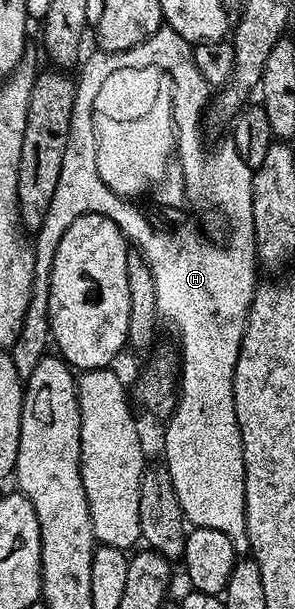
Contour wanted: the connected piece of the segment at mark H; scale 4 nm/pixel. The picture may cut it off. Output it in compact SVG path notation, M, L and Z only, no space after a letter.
M166 24L159 27L157 32L153 32L153 36L149 36L141 44L137 44L133 48L129 48L125 52L113 52L112 54L104 54L102 52L95 52L95 55L88 60L87 63L82 63L83 71L77 74L77 85L75 87L75 103L73 104L73 116L71 117L71 131L69 132L69 140L67 141L67 147L65 148L65 160L61 160L61 176L57 176L57 192L53 192L53 200L49 204L49 212L45 212L45 220L41 224L41 228L37 231L33 238L33 245L35 248L35 290L39 292L46 292L51 288L51 265L53 264L53 256L57 252L57 244L61 244L61 236L65 232L65 228L69 228L69 224L73 224L73 220L77 220L77 216L85 216L86 214L100 214L105 216L109 220L113 220L120 228L123 229L124 235L134 245L137 250L142 254L144 260L147 262L149 268L152 270L153 281L157 290L157 308L159 309L159 318L165 320L165 318L175 318L175 326L179 329L179 350L181 355L181 385L177 390L177 401L175 403L175 411L172 412L171 417L166 419L165 426L167 431L163 434L163 450L167 453L167 459L165 459L165 465L169 476L173 476L173 488L177 488L177 500L181 500L181 508L183 514L187 517L188 523L192 527L200 526L201 528L217 528L217 532L225 532L225 536L229 536L229 540L235 542L236 551L243 552L248 549L247 544L247 517L245 516L245 460L243 459L243 441L241 440L241 432L239 431L239 425L237 424L237 412L233 408L233 376L235 374L223 374L223 362L215 362L215 358L237 358L241 352L241 340L243 339L243 333L247 327L247 313L251 307L251 301L255 298L255 291L257 289L257 281L255 282L255 270L257 271L257 255L255 252L255 233L253 232L253 188L251 187L251 175L252 171L245 164L245 160L241 160L241 156L237 156L235 146L230 140L223 140L223 143L215 150L215 155L211 160L204 161L203 172L207 174L208 180L210 180L217 192L219 202L223 205L223 210L226 210L227 220L225 220L225 226L223 226L223 234L219 240L213 240L213 242L205 242L203 238L197 236L197 242L195 242L195 236L193 236L193 228L187 228L181 232L181 236L161 236L157 232L151 232L151 228L145 224L145 218L151 216L157 206L151 204L151 202L143 202L143 200L133 200L135 204L134 210L123 210L126 200L124 198L117 198L109 192L109 188L105 186L103 178L101 178L101 170L99 170L99 138L100 134L90 131L90 105L91 97L95 94L95 91L99 90L100 81L104 79L108 71L111 71L112 67L119 67L119 62L163 62L163 66L167 66L167 71L171 70L172 74L175 74L176 86L179 86L179 91L176 91L176 118L179 122L179 130L186 134L186 136L193 136L199 130L199 122L204 121L205 111L209 106L209 87L201 76L201 72L197 72L197 64L193 57L192 43L186 42L183 37L175 31L172 26Z

